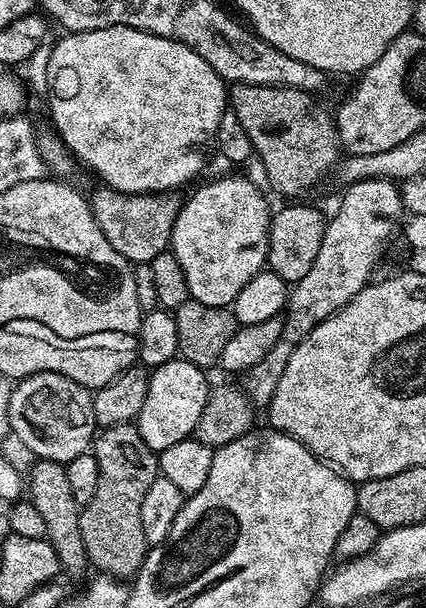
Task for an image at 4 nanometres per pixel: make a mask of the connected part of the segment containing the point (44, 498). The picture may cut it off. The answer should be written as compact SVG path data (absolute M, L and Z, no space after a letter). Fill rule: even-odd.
M36 459L31 462L32 470L26 473L26 497L42 514L46 522L46 540L53 545L60 560L60 568L72 577L80 577L89 572L90 562L86 555L86 547L82 543L80 530L80 511L82 506L70 492L70 483L66 480L66 468L58 461Z

